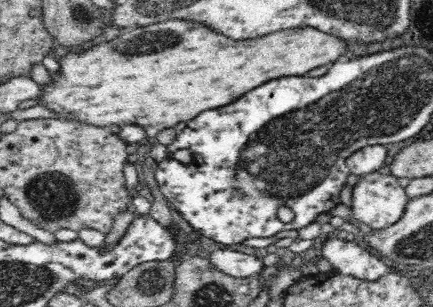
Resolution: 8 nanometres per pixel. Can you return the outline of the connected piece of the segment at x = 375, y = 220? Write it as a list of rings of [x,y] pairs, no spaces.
[[[375,171],[358,176],[352,186],[350,209],[372,229],[385,229],[403,215],[408,201],[396,177]]]

